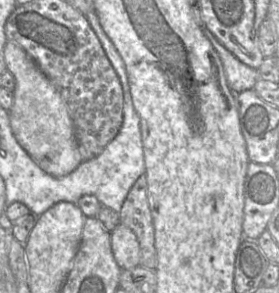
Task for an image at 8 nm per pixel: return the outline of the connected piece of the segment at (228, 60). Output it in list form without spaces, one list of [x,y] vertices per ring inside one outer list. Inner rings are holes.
[[[207,27],[199,28],[211,42],[220,57],[229,88],[234,93],[241,93],[254,88],[254,85],[259,80],[257,71],[237,59],[217,40]]]

